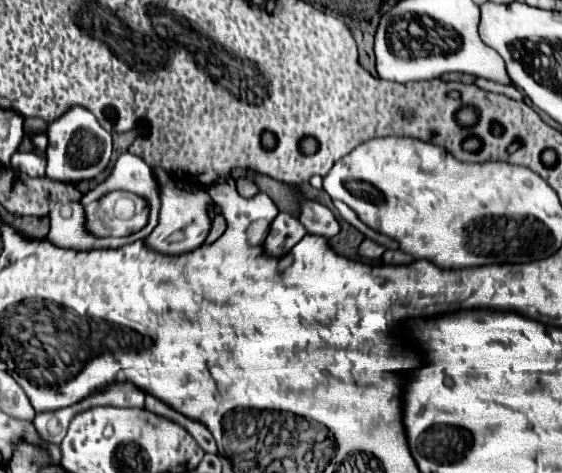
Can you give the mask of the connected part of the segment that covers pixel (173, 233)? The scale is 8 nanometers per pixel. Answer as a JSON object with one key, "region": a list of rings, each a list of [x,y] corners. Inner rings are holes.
{"region":[[[172,180],[160,188],[160,200],[162,200],[160,220],[158,220],[158,226],[152,230],[152,234],[146,238],[146,246],[150,250],[156,250],[156,252],[168,254],[168,256],[186,254],[186,252],[202,246],[202,242],[206,240],[206,236],[210,232],[210,220],[206,214],[206,208],[210,204],[208,194],[198,188],[196,190],[182,188],[176,180]]]}

